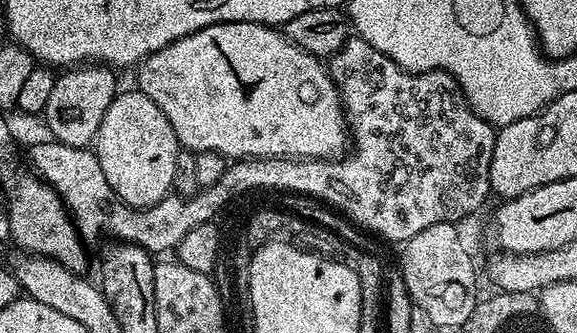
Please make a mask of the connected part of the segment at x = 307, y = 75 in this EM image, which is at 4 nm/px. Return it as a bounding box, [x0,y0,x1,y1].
[136,21,347,159]

